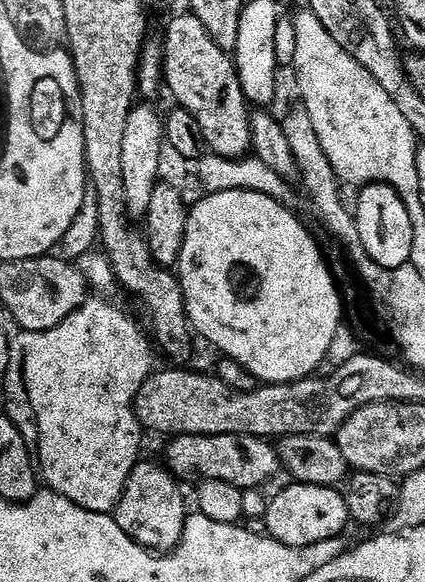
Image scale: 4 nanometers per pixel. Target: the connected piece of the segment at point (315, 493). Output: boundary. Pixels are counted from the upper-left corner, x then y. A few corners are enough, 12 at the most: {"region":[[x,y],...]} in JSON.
{"region":[[289,483],[268,504],[267,535],[314,546],[350,524],[345,493]]}

